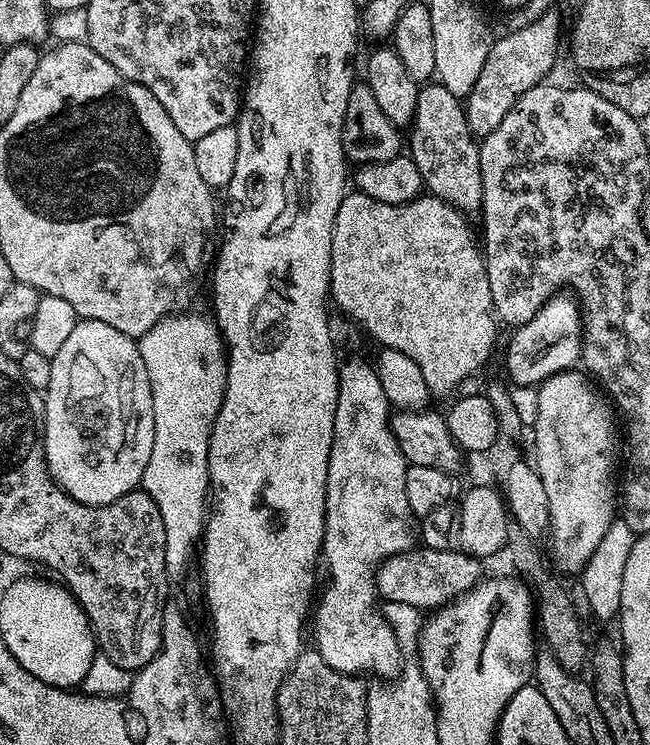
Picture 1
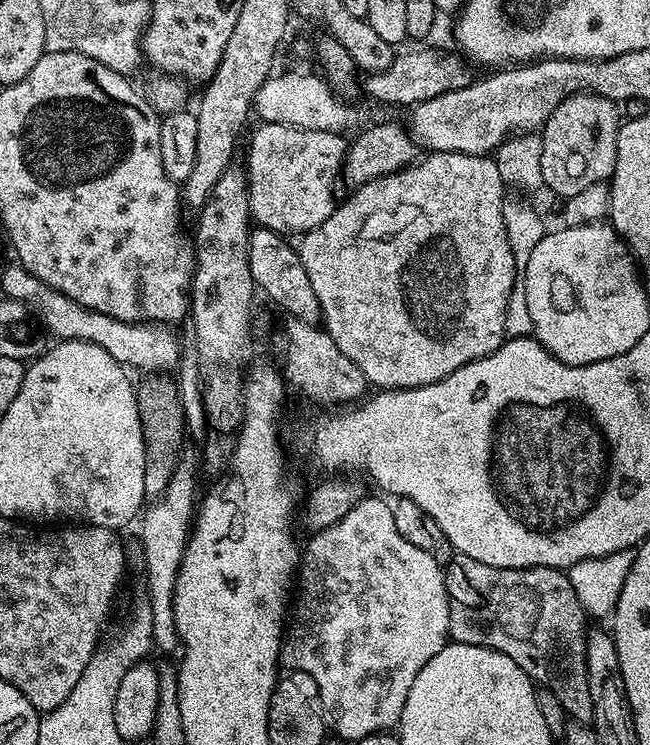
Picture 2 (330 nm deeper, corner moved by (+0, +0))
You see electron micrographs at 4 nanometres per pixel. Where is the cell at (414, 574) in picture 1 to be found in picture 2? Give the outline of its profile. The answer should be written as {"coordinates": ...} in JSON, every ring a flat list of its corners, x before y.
{"coordinates":[[453,555,452,561,446,567,444,574,446,590,448,591,448,605,450,606,450,626,448,635,455,643,482,646,495,652,506,654,519,668,531,678,533,685,548,688,558,698,565,714,575,723,591,725,594,721,594,698,590,698,590,682,586,678,586,642,590,631,589,617,586,615,582,602,578,602,578,594,574,594,574,586,570,586,570,578,559,568,499,568,486,566,486,562,474,562,469,556]]}

